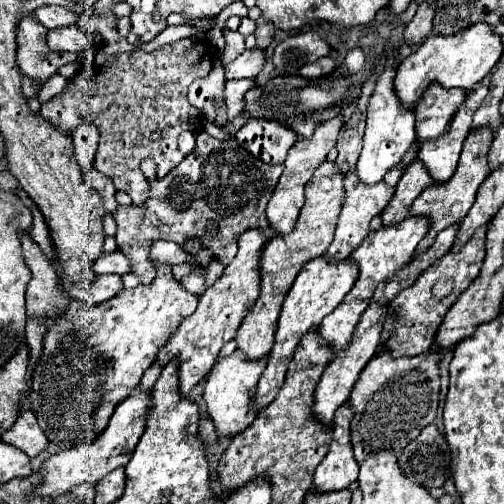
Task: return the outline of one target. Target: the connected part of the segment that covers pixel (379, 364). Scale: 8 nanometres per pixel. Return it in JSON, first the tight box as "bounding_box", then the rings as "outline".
{"bounding_box":[351,350,441,460],"outline":[[[387,350],[379,352],[379,356],[373,356],[367,366],[361,370],[355,388],[351,392],[351,408],[355,410],[355,416],[351,420],[351,442],[355,450],[355,460],[363,460],[367,454],[377,454],[383,450],[393,450],[395,454],[401,454],[401,450],[413,442],[421,430],[431,424],[437,416],[439,408],[439,390],[441,390],[441,378],[439,378],[439,362],[441,354],[437,350],[427,350],[417,356],[401,356],[393,358]]]}

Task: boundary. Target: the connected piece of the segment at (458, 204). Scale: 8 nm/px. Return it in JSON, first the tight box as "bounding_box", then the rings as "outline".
{"bounding_box":[411,128,493,254],"outline":[[[477,128],[477,130],[473,130],[473,132],[467,136],[465,144],[463,144],[461,160],[459,160],[459,166],[457,166],[455,174],[453,174],[447,182],[443,182],[443,184],[433,184],[433,186],[429,186],[429,188],[413,202],[411,214],[415,214],[415,216],[431,216],[431,220],[433,220],[427,236],[419,242],[419,248],[417,248],[415,254],[427,250],[427,248],[433,244],[435,236],[437,236],[441,230],[445,230],[445,228],[449,228],[449,226],[453,226],[453,224],[459,224],[459,222],[463,220],[463,216],[467,216],[469,208],[471,208],[473,202],[475,202],[477,188],[481,186],[481,182],[483,182],[483,180],[489,176],[489,172],[491,172],[491,168],[489,168],[489,164],[487,164],[487,152],[489,152],[491,140],[493,140],[491,128]]]}

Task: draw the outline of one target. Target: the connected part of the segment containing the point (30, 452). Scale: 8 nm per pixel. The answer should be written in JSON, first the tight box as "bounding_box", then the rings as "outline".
{"bounding_box":[3,412,47,458],"outline":[[[23,412],[19,414],[19,418],[15,420],[15,424],[3,432],[3,442],[17,446],[19,450],[23,450],[29,458],[41,454],[47,446],[47,438],[43,434],[43,430],[37,424],[37,418],[33,412]]]}

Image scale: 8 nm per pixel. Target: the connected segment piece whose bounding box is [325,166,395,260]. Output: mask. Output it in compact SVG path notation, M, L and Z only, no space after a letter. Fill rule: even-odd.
M355 166L347 172L345 176L345 204L343 204L343 210L341 210L341 216L339 216L339 224L337 224L337 232L335 232L335 240L331 242L325 258L329 260L343 260L347 258L361 242L363 238L369 234L369 222L383 212L383 208L387 206L387 202L391 200L395 188L393 186L387 186L385 182L379 182L379 184L363 184L357 174L355 174Z

